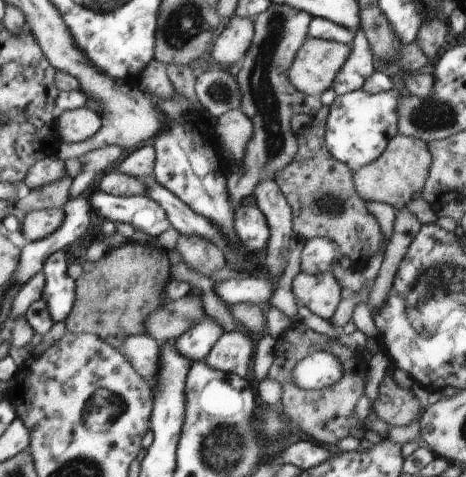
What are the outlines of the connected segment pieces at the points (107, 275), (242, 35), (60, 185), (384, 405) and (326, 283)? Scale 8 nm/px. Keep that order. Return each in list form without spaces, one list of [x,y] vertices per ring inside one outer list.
[[[134,241],[111,248],[108,254],[97,262],[82,262],[84,274],[76,280],[74,312],[70,318],[64,321],[65,328],[70,333],[93,333],[114,348],[122,348],[123,341],[131,335],[146,334],[145,321],[153,314],[153,311],[162,309],[165,289],[171,282],[172,268],[166,250],[157,247],[156,244],[141,246]]]
[[[236,14],[228,18],[226,29],[215,39],[209,54],[214,63],[229,68],[241,63],[253,43],[252,18],[238,17]]]
[[[66,175],[56,183],[26,191],[15,204],[15,214],[21,220],[26,214],[43,209],[62,209],[69,200],[73,179]]]
[[[390,362],[388,374],[381,382],[378,397],[373,403],[372,412],[380,421],[389,426],[406,426],[413,420],[422,419],[420,414],[419,400],[412,390],[402,389],[393,378],[394,364]]]
[[[300,272],[294,279],[292,292],[298,305],[305,305],[326,321],[334,317],[344,295],[332,272],[317,276]]]

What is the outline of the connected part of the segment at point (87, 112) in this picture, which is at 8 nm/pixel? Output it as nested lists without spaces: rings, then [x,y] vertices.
[[[87,107],[58,113],[57,134],[64,143],[79,143],[94,136],[104,119]]]

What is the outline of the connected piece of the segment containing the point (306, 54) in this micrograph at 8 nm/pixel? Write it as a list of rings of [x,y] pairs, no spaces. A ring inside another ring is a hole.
[[[308,37],[304,45],[298,50],[293,64],[287,73],[289,82],[301,94],[312,97],[321,96],[333,86],[336,74],[342,69],[350,54],[350,45]]]

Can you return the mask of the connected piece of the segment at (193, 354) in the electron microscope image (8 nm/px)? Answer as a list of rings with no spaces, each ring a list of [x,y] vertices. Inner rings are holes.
[[[207,316],[190,331],[173,341],[173,348],[190,363],[204,360],[211,347],[222,337],[224,330],[212,318]]]

